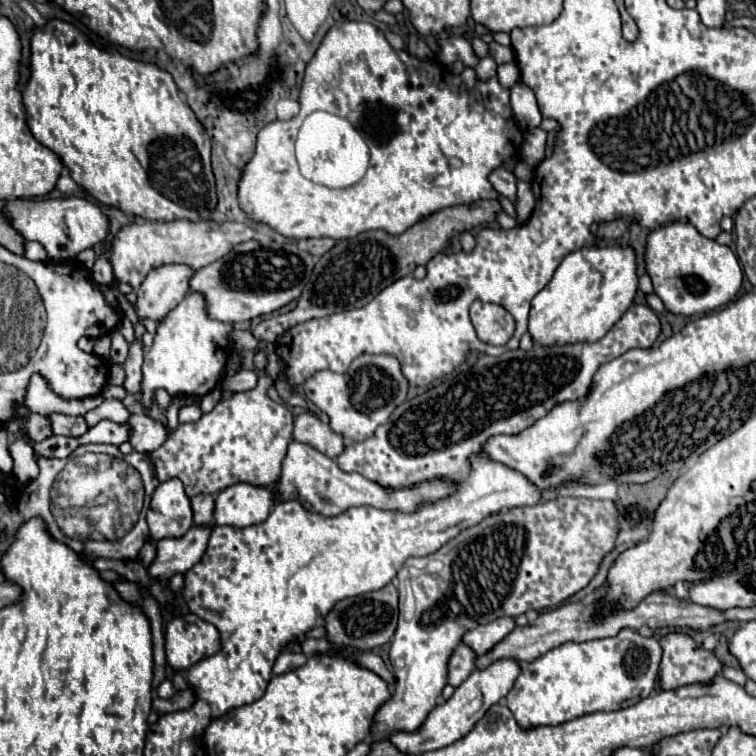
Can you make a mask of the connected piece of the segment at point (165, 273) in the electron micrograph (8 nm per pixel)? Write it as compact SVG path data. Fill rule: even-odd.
M163 264L147 274L137 290L137 314L141 318L163 320L189 292L193 268L187 264Z

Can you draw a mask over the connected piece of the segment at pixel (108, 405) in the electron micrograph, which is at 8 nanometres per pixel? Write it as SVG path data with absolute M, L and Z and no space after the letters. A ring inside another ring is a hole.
M106 399L103 402L103 406L99 406L99 408L95 408L95 410L85 414L85 420L87 420L89 426L95 426L103 418L107 418L111 422L123 424L123 422L127 422L131 418L131 412L123 406L120 400Z

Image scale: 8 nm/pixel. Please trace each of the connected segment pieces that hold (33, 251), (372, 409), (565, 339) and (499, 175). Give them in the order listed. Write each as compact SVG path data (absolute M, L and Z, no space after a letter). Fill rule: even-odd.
M27 242L25 256L29 260L47 260L47 252L45 252L43 244L39 244L39 242Z
M363 354L355 358L347 372L321 370L309 376L303 384L305 396L323 410L331 422L329 426L345 440L367 440L377 426L385 424L391 412L405 400L409 392L409 380L401 372L401 364L391 354Z
M587 246L571 252L553 274L553 280L533 298L529 332L535 342L545 346L597 342L633 304L637 286L637 254L633 246Z
M497 168L495 172L491 172L489 180L501 196L509 198L511 202L517 202L517 180L515 180L515 174L511 170Z

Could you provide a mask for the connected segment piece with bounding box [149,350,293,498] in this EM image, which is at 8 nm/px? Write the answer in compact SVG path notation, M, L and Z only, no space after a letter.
M257 350L255 366L261 372L261 380L253 390L221 400L209 414L203 414L199 422L179 424L179 428L169 434L167 442L149 454L155 464L159 482L179 478L187 496L191 498L199 492L221 492L223 488L237 482L269 486L279 480L281 462L293 432L293 416L283 404L267 396L267 388L273 382L263 374L265 362L267 354Z

